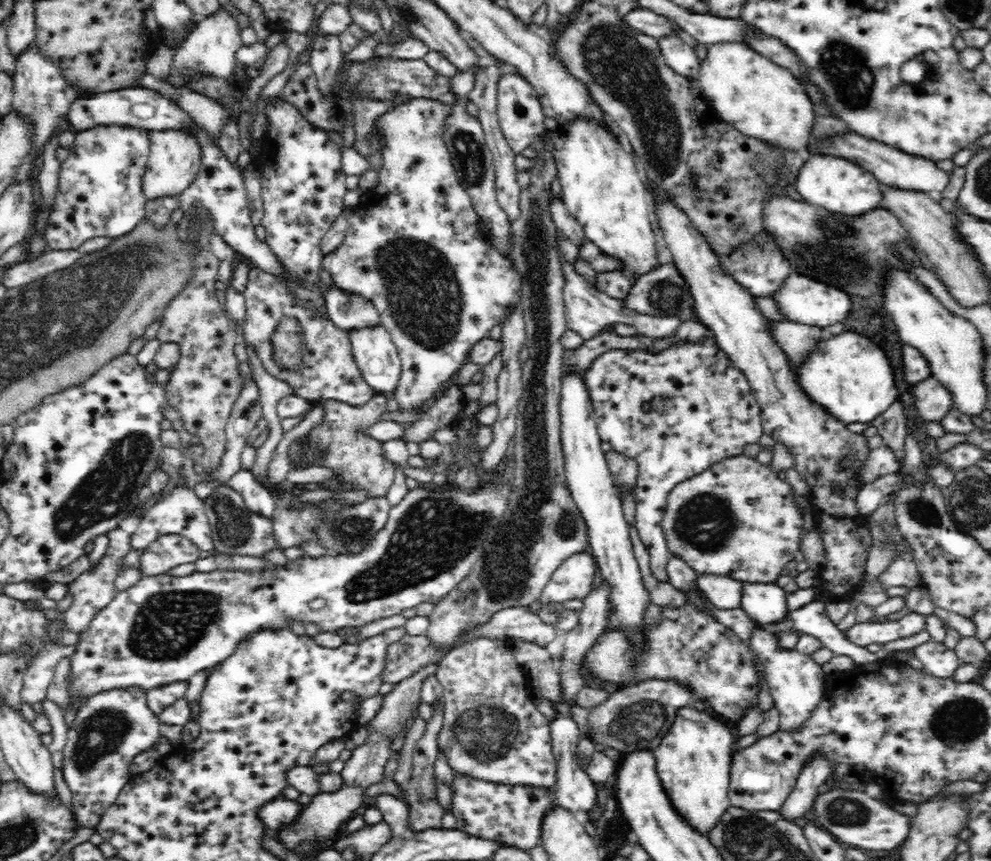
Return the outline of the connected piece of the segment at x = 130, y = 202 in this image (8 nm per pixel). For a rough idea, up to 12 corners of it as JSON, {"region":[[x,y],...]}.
{"region":[[75,132],[49,250],[142,222],[150,132]]}

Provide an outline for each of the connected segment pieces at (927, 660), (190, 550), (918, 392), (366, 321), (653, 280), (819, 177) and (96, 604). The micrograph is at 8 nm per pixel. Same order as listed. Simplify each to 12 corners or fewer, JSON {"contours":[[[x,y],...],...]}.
{"contours":[[[930,639],[911,650],[924,671],[953,679],[962,662],[954,650]],[[162,535],[141,552],[146,576],[195,562],[200,551],[185,536]],[[934,376],[915,383],[912,394],[926,422],[941,422],[952,393]],[[318,286],[327,316],[347,331],[380,324],[372,301]],[[676,266],[638,277],[623,303],[679,317],[694,298]],[[811,155],[795,185],[833,214],[882,205],[877,178],[850,159]],[[108,533],[102,559],[66,586],[62,613],[74,634],[118,592],[114,580],[131,551],[130,534]]]}

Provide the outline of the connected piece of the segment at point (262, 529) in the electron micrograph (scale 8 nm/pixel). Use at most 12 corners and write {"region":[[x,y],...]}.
{"region":[[228,485],[203,500],[215,552],[262,558],[273,521]]}

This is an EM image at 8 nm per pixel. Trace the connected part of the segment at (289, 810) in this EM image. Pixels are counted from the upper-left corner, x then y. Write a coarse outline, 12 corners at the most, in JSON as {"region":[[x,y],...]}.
{"region":[[283,796],[265,802],[260,821],[280,832],[292,826],[302,805]]}

